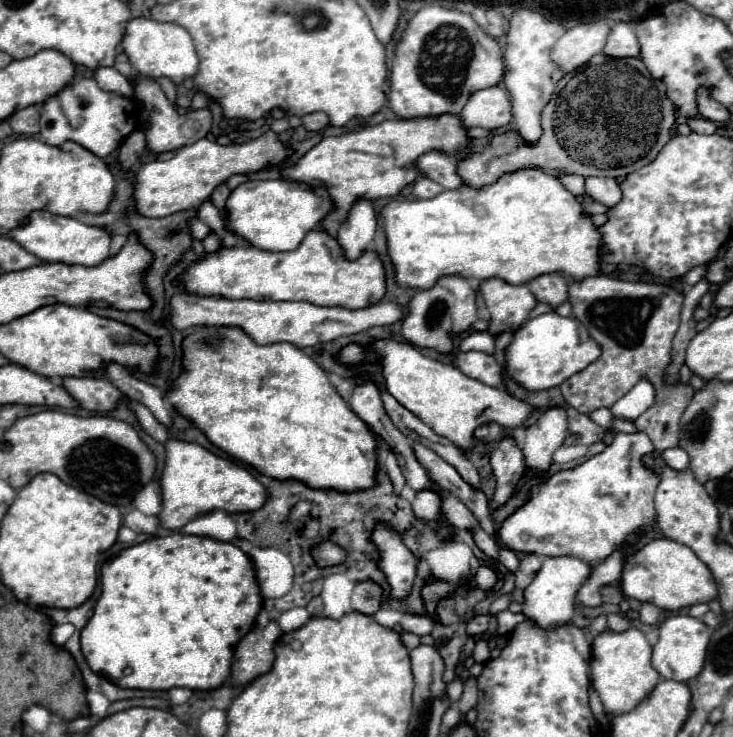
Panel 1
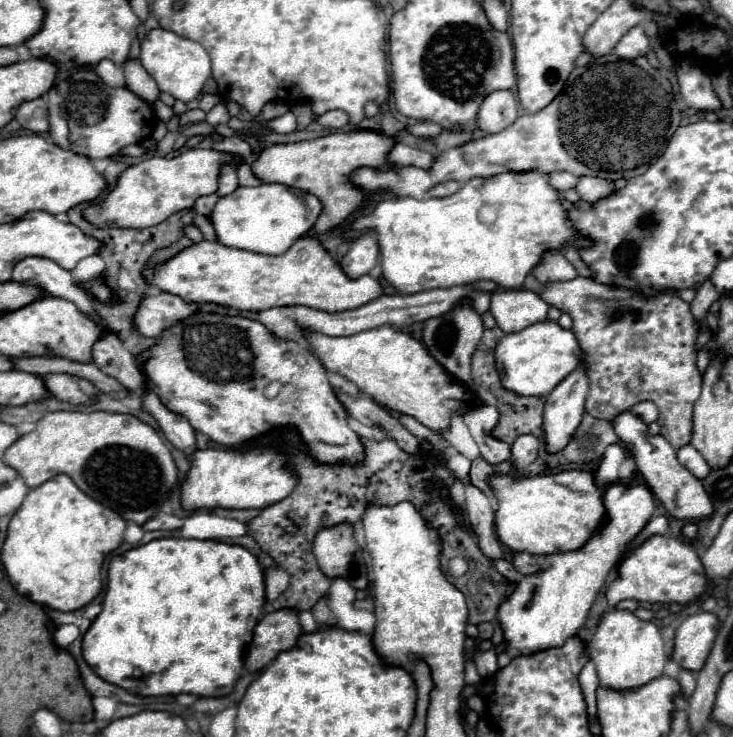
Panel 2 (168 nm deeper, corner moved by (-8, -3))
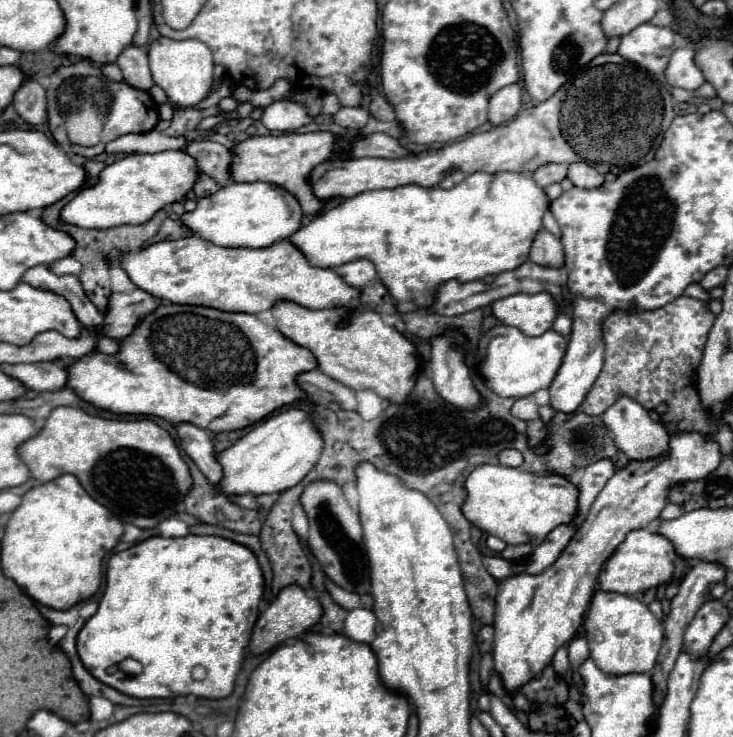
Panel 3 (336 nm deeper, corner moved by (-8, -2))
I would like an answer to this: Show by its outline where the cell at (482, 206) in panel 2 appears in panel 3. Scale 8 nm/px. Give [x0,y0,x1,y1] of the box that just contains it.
[291,172,551,312]

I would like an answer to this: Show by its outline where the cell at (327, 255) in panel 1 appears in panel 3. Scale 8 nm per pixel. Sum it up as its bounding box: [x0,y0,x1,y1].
[109,236,361,314]

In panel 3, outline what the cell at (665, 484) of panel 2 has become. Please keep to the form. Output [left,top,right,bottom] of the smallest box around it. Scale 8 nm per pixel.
[603,396,669,462]

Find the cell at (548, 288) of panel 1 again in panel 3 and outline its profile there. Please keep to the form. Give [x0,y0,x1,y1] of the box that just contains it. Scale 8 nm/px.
[529,230,565,266]

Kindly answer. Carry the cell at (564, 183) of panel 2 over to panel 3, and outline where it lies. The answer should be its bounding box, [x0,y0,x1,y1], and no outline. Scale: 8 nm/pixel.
[533,164,567,186]

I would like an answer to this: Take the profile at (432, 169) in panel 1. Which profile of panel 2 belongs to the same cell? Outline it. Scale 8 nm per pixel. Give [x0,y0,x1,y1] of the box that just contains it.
[387,145,433,167]

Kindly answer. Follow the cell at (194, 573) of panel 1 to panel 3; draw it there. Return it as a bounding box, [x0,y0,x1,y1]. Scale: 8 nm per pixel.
[77,536,263,698]

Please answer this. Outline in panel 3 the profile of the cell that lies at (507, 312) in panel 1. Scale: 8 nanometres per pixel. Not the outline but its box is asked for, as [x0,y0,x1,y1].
[491,292,557,336]

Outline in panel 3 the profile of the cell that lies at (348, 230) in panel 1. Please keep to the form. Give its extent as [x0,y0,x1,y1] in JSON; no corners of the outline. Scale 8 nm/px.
[335,260,375,288]

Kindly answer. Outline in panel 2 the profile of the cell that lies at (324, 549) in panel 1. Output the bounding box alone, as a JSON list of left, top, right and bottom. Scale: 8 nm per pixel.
[313,523,367,589]

